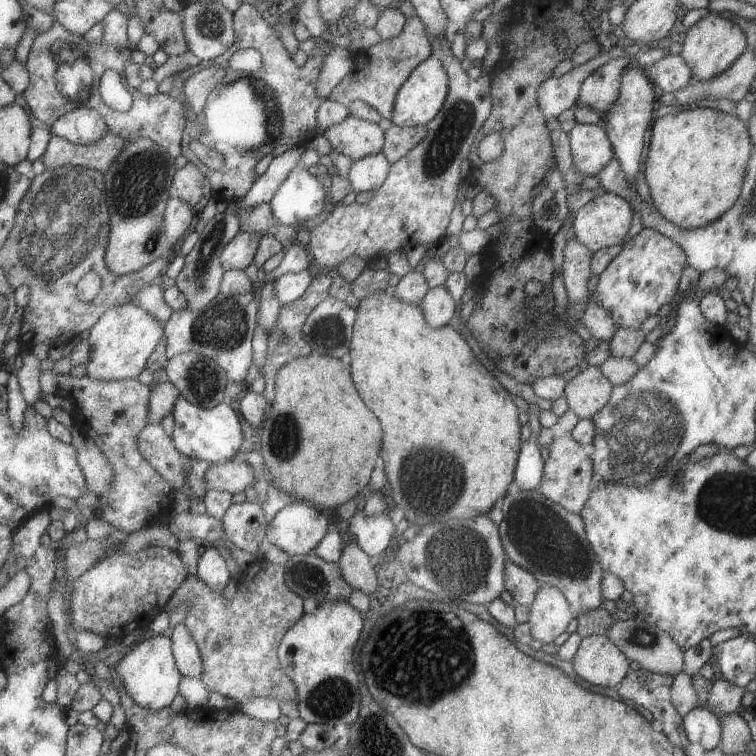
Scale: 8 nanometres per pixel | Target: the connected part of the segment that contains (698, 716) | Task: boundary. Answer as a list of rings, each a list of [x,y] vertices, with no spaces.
[[[696,707],[682,717],[682,726],[690,743],[698,742],[706,750],[721,744],[720,720],[712,711]]]

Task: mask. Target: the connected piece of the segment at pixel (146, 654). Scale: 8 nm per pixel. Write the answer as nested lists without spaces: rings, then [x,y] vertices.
[[[158,635],[128,651],[117,664],[118,674],[122,676],[126,690],[134,696],[144,708],[164,710],[172,706],[172,702],[181,694],[181,686],[185,675],[178,666],[177,654],[174,650],[174,639],[170,636]]]

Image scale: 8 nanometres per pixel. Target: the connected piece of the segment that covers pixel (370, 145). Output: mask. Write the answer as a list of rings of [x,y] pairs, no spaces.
[[[354,115],[350,116],[348,120],[332,126],[326,132],[326,137],[334,151],[348,155],[354,161],[384,152],[387,143],[387,131],[380,124]]]

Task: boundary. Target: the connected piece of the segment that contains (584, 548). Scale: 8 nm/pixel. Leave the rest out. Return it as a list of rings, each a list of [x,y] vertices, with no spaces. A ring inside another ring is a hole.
[[[512,480],[508,486],[508,492],[502,500],[504,518],[498,525],[502,546],[508,558],[522,566],[532,574],[546,574],[546,586],[554,586],[566,595],[574,615],[584,614],[603,608],[605,600],[602,594],[602,578],[604,570],[596,553],[592,551],[592,545],[587,538],[584,520],[577,514],[571,513],[560,504],[546,498],[539,489],[520,490],[518,482]]]

